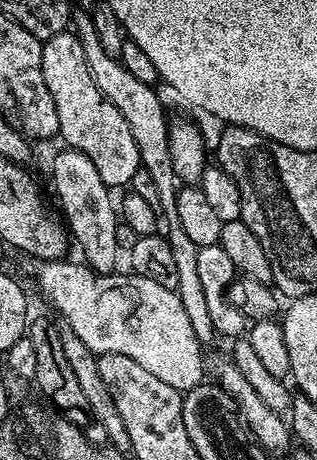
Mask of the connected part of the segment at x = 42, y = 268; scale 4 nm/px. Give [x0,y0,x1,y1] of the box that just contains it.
[26,259,203,391]

